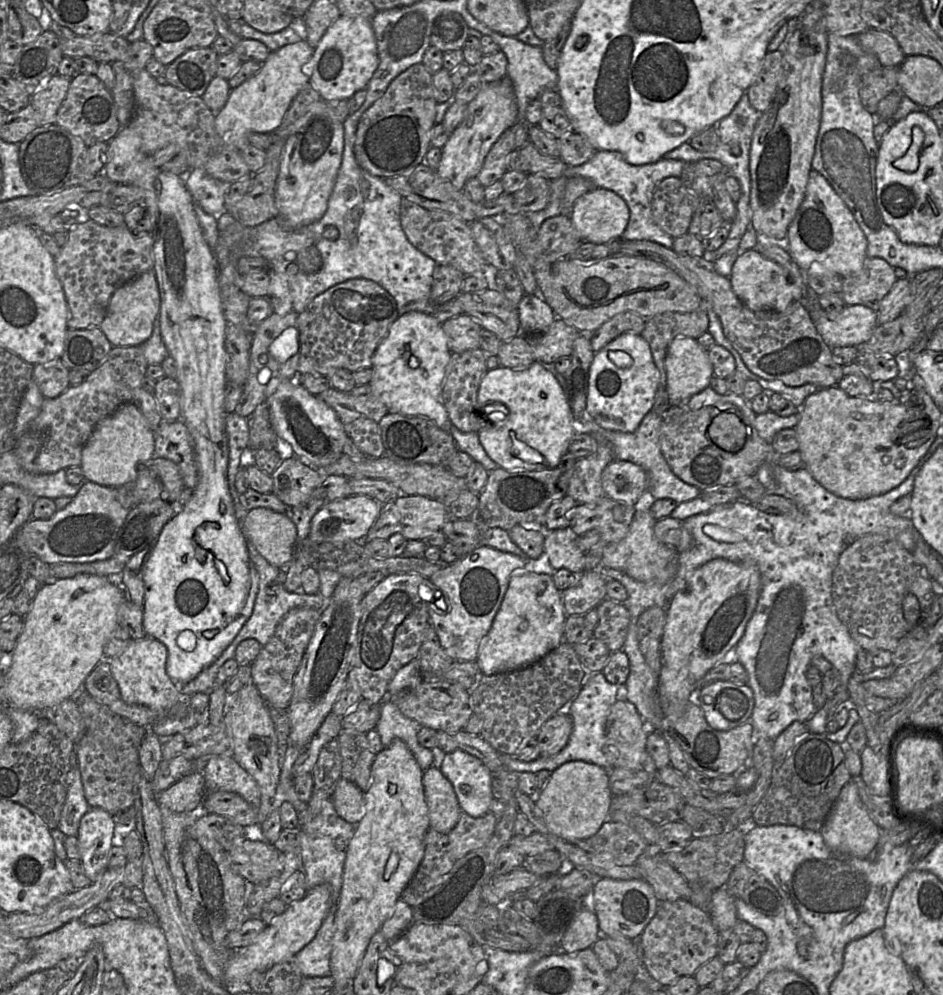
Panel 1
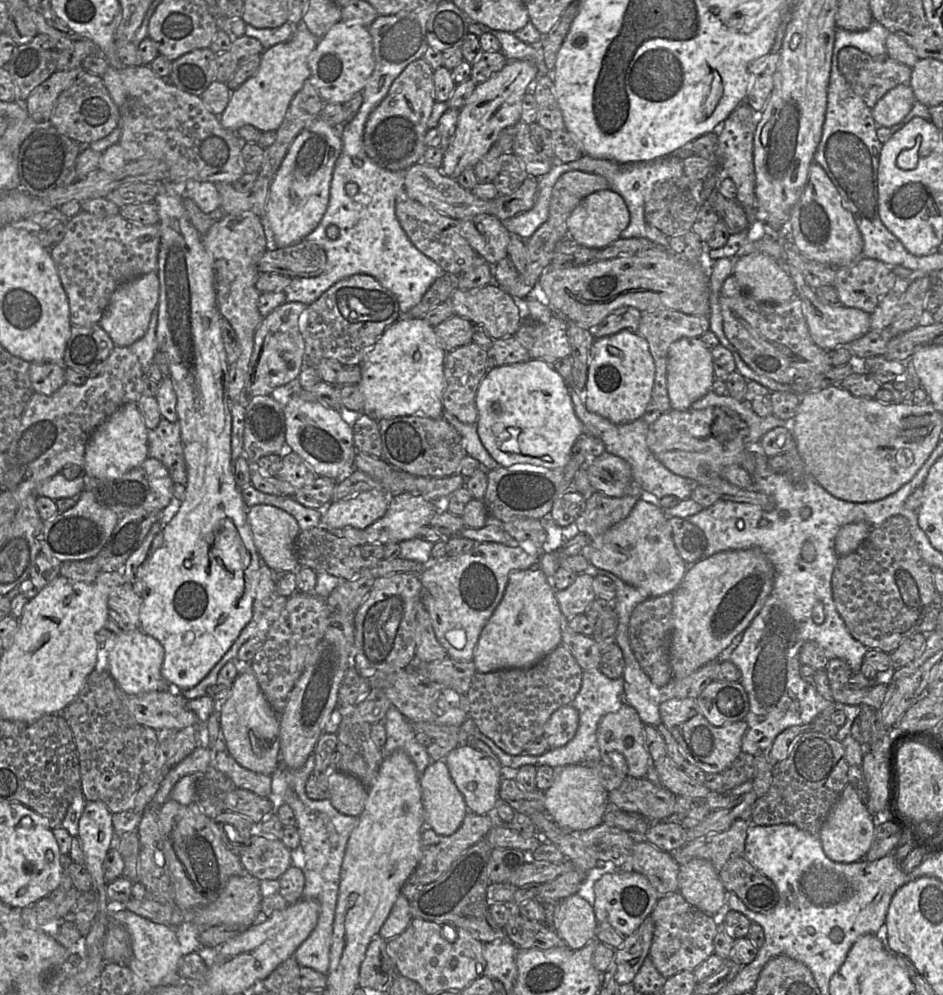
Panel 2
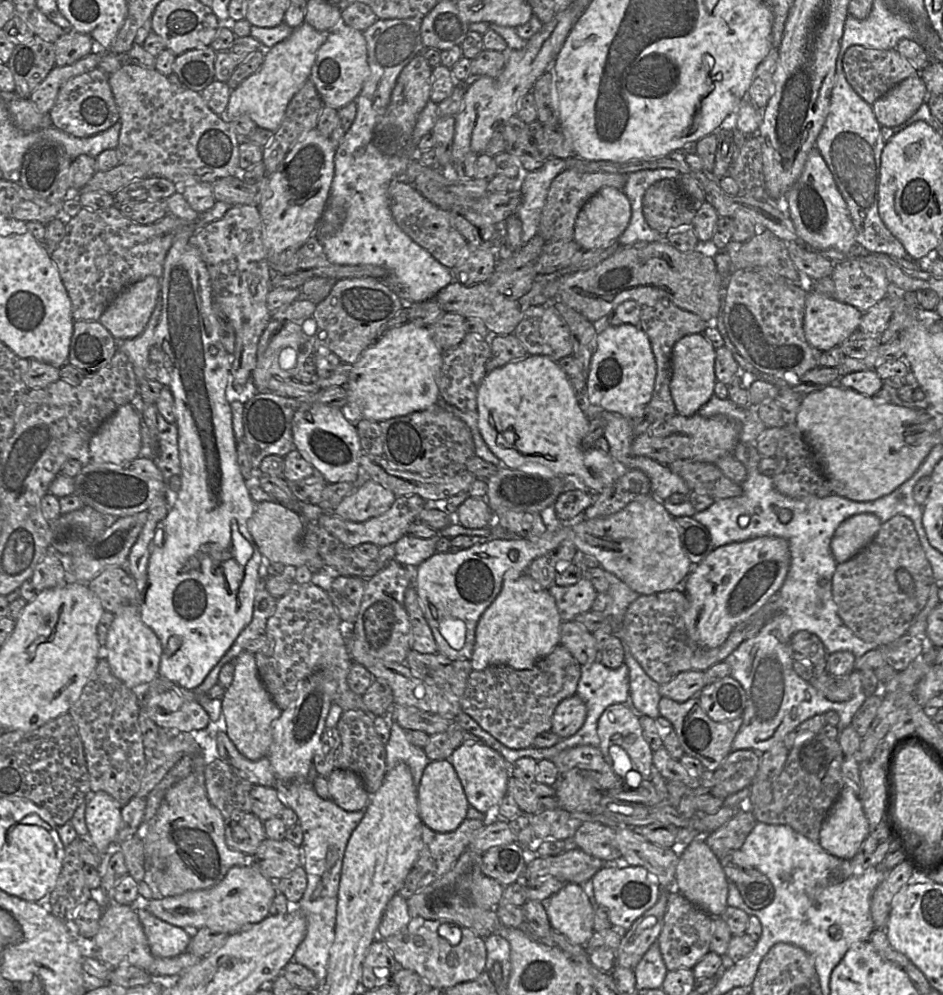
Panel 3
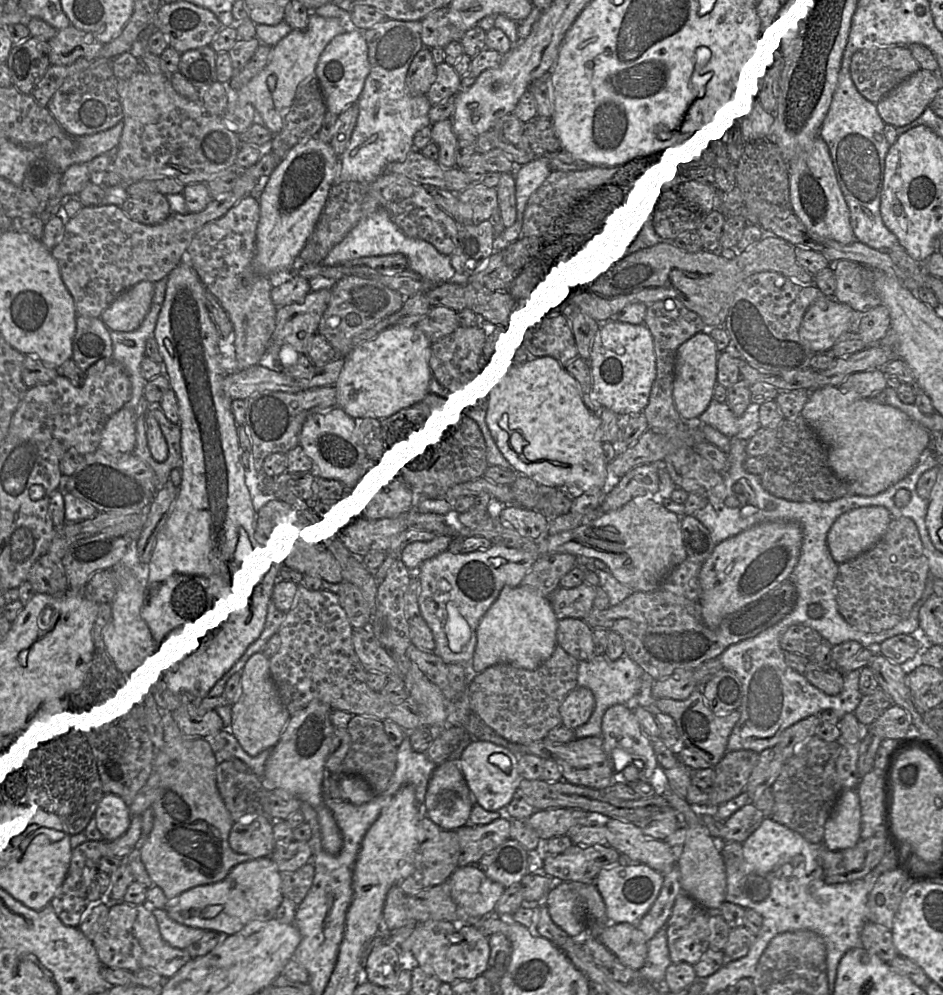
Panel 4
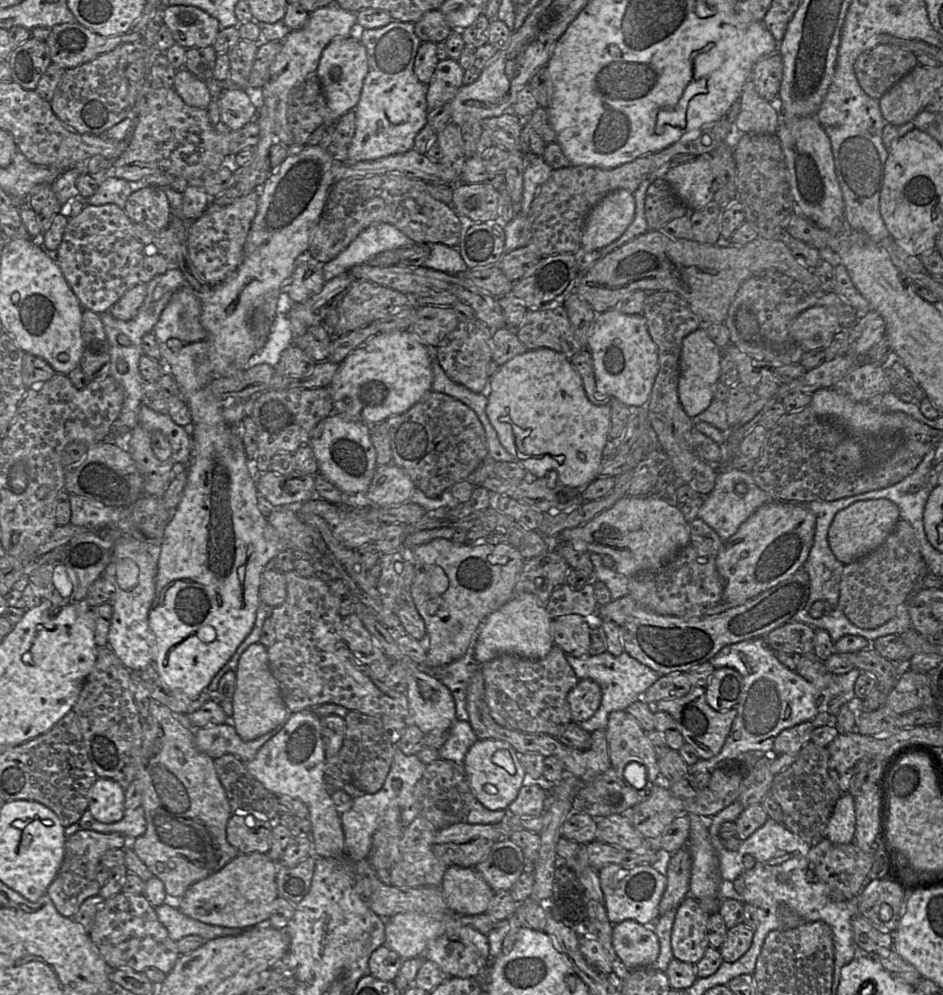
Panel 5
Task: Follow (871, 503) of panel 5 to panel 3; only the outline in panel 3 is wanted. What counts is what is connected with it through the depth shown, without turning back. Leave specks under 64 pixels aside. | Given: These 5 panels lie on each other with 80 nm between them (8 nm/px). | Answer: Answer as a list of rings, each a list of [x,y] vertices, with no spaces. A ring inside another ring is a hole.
[[[860,513],[844,520],[835,530],[830,543],[836,562],[845,562],[865,548],[878,533],[881,524],[873,513]]]

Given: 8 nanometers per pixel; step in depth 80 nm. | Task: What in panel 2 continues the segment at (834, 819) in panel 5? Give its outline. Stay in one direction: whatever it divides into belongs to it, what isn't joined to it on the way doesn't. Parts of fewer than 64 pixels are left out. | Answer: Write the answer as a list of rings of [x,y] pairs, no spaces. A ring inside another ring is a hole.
[[[848,783],[832,807],[821,830],[819,838],[824,854],[835,862],[853,863],[865,858],[875,832],[875,817],[870,814],[854,787]]]

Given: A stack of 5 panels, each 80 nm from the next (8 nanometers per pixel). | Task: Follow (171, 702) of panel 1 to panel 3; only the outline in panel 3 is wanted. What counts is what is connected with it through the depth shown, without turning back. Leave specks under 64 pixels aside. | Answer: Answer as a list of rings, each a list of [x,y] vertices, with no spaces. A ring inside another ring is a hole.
[[[126,606],[115,614],[105,644],[105,658],[119,680],[132,690],[144,688],[159,676],[161,655],[161,642],[142,621],[139,606]]]

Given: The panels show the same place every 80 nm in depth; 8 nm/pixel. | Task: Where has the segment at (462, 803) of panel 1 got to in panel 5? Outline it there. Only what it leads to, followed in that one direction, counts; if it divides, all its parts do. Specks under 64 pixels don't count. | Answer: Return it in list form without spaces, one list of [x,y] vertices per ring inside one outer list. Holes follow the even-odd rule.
[[[478,740],[467,752],[463,765],[476,800],[491,811],[508,809],[528,781],[519,753],[501,740]]]

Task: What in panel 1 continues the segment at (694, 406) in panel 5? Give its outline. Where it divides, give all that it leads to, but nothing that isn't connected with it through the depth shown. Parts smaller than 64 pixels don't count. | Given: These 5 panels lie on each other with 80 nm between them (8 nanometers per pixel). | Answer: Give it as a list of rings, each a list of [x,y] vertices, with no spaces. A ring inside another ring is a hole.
[[[690,337],[675,338],[665,357],[666,391],[672,406],[684,405],[714,377],[708,351]]]

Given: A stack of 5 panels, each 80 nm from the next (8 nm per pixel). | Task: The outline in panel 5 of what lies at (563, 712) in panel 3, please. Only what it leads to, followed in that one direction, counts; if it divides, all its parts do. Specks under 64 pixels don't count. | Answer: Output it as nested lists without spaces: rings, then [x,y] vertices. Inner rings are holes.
[[[580,680],[567,695],[572,722],[578,724],[590,719],[598,710],[601,700],[602,691],[595,681]]]

